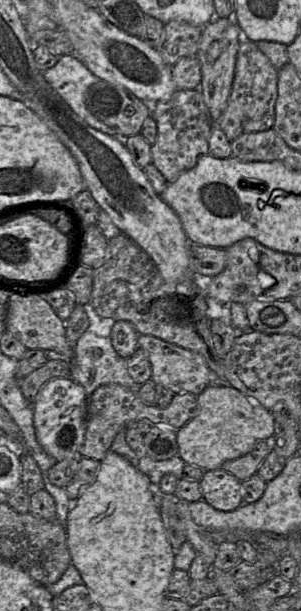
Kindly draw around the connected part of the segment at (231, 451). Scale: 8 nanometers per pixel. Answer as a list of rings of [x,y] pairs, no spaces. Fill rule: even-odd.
[[[208,386],[197,396],[197,402],[197,415],[177,431],[178,456],[186,464],[199,467],[204,471],[219,469],[225,462],[248,454],[258,442],[265,441],[275,432],[272,412],[232,386]]]

